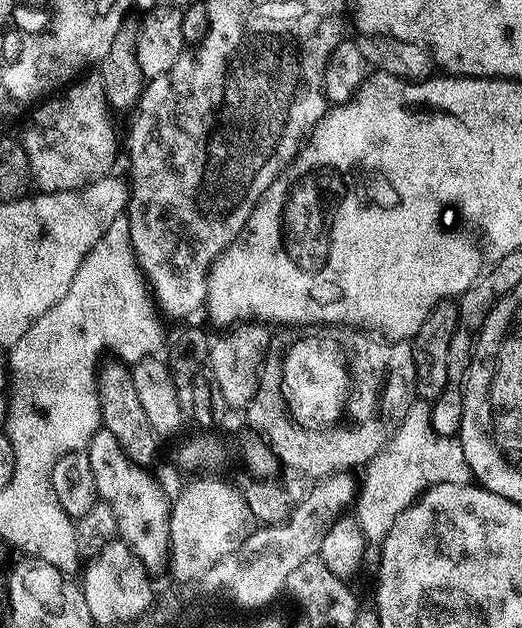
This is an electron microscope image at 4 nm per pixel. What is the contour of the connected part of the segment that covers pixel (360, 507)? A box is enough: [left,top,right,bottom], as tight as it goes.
[355,400,471,544]

